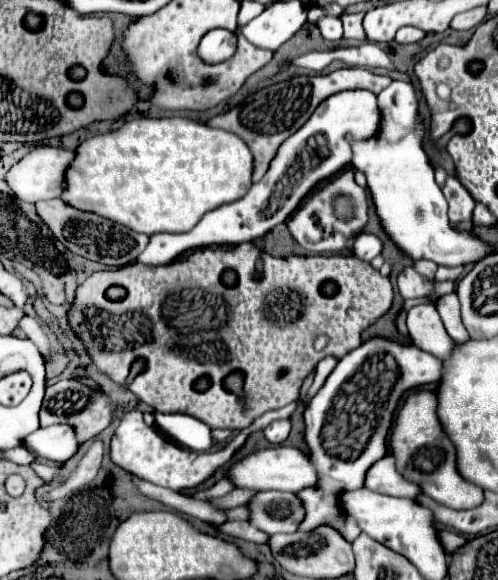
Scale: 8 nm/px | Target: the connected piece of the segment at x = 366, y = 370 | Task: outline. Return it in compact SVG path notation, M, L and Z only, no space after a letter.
M384 338L364 342L336 364L322 390L304 410L310 458L318 468L320 480L316 486L304 488L298 494L306 508L306 518L300 524L300 530L328 524L342 532L350 542L358 538L360 528L352 516L342 512L340 494L362 488L368 468L388 454L388 436L394 424L394 412L404 394L410 388L438 382L440 378L442 362L438 358L424 354L414 344L404 346Z

